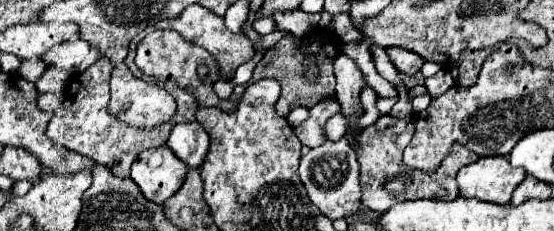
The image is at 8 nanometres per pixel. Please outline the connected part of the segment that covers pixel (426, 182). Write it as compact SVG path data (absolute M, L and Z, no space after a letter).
M382 116L374 126L368 126L360 132L358 140L358 160L362 162L360 182L362 182L362 204L374 212L388 212L398 202L408 200L420 200L420 198L432 198L432 200L456 200L458 198L458 184L456 174L462 166L476 162L476 154L460 144L450 150L450 154L440 162L440 168L436 172L420 172L412 170L406 164L402 164L402 152L408 146L410 138L414 134L414 122L412 120L400 120L392 116Z

